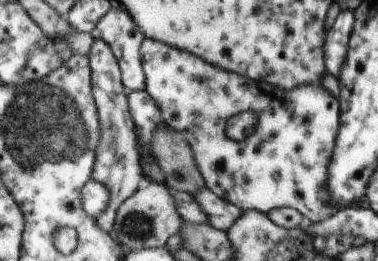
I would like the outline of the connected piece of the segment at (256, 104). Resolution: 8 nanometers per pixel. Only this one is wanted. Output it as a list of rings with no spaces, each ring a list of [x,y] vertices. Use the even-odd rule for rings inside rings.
[[[145,38],[141,44],[142,63],[145,68],[145,89],[130,92],[130,114],[138,126],[138,136],[142,138],[141,164],[153,154],[152,142],[154,130],[163,124],[179,132],[189,142],[193,155],[203,176],[205,186],[216,196],[238,206],[243,211],[253,210],[269,214],[270,210],[280,207],[292,207],[317,223],[336,216],[342,208],[330,206],[328,188],[330,162],[333,161],[336,148],[336,132],[338,132],[338,100],[332,93],[318,84],[297,86],[292,90],[274,90],[272,86],[262,88],[254,84],[254,80],[238,76],[222,67],[207,63],[190,51],[180,50]],[[242,112],[256,112],[258,122],[254,124],[254,132],[246,140],[228,140],[224,134],[226,120],[230,116]]]

